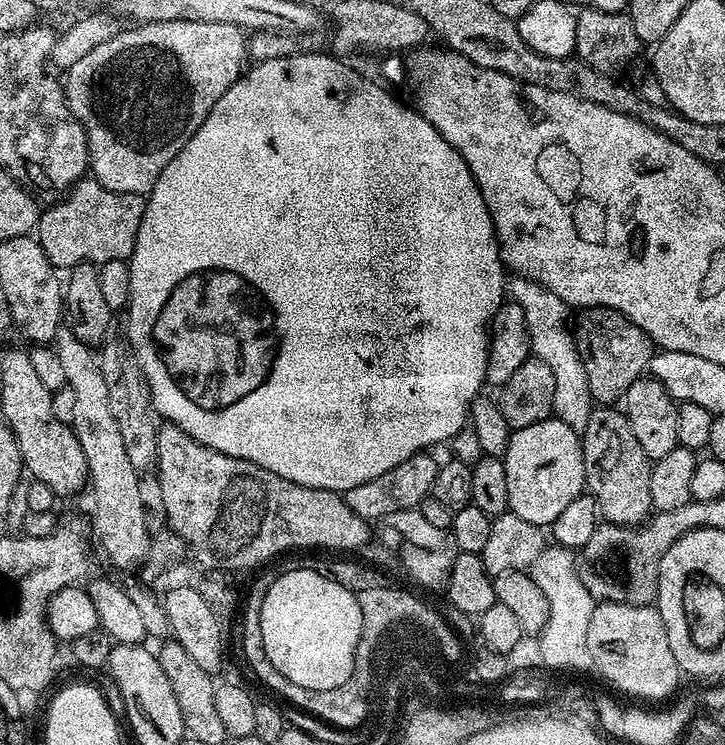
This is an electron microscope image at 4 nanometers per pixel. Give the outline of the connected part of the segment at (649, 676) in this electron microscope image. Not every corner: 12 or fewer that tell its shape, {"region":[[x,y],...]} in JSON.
{"region":[[597,603],[586,646],[617,693],[667,701],[682,679],[655,605]]}

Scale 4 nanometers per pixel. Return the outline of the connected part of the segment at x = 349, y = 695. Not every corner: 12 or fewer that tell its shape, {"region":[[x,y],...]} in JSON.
{"region":[[269,581],[243,597],[244,660],[268,688],[333,728],[360,728],[360,688],[294,686],[266,658],[260,611]]}

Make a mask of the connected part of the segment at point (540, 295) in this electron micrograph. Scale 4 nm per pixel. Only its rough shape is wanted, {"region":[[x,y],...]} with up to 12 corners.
{"region":[[513,275],[531,355],[554,374],[555,419],[584,429],[594,401],[573,309]]}

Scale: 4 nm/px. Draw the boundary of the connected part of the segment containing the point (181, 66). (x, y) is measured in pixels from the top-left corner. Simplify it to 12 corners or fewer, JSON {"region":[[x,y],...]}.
{"region":[[150,20],[67,65],[88,167],[144,196],[240,79],[245,29]]}

